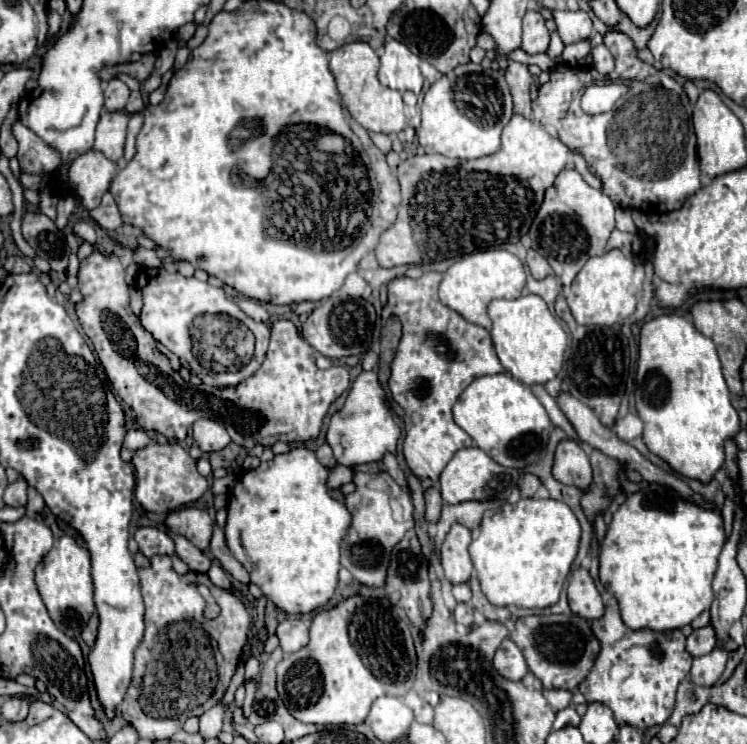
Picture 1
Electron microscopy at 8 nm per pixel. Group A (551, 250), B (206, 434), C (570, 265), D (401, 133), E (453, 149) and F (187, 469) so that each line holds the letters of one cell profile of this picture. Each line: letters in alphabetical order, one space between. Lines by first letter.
A C
B
D
E
F

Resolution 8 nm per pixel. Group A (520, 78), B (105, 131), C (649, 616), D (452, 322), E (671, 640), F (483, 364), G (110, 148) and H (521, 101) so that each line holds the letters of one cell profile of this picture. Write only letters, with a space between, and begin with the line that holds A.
A H
B G
C
D F
E

